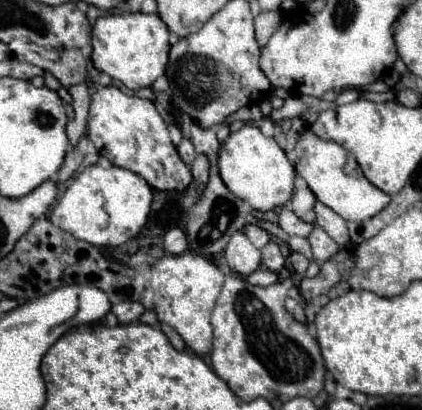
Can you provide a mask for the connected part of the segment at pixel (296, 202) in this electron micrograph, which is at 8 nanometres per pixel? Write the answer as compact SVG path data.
M300 176L295 178L295 190L288 202L290 210L304 222L314 222L314 202L316 202L316 196L312 194L312 190L308 188L305 180Z

